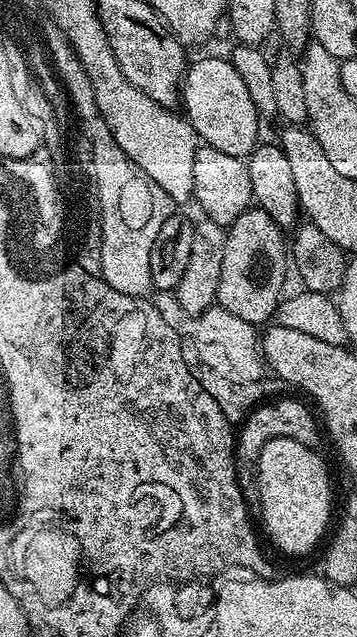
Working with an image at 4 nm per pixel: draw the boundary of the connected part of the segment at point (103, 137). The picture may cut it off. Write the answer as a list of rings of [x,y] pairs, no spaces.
[[[51,33],[52,53],[49,55],[52,66],[55,68],[56,78],[67,96],[68,106],[73,107],[77,123],[84,123],[88,135],[92,136],[93,147],[97,147],[97,178],[101,179],[101,199],[104,200],[104,210],[100,213],[101,233],[101,273],[105,279],[119,293],[128,295],[150,294],[153,282],[151,281],[151,249],[163,221],[167,221],[174,214],[175,204],[169,194],[135,161],[119,151],[101,151],[101,147],[113,147],[115,137],[111,137],[111,129],[107,129],[107,121],[99,113],[99,105],[95,105],[95,89],[91,89],[91,77],[83,69],[79,57],[73,52],[72,45],[63,41],[57,33]]]

